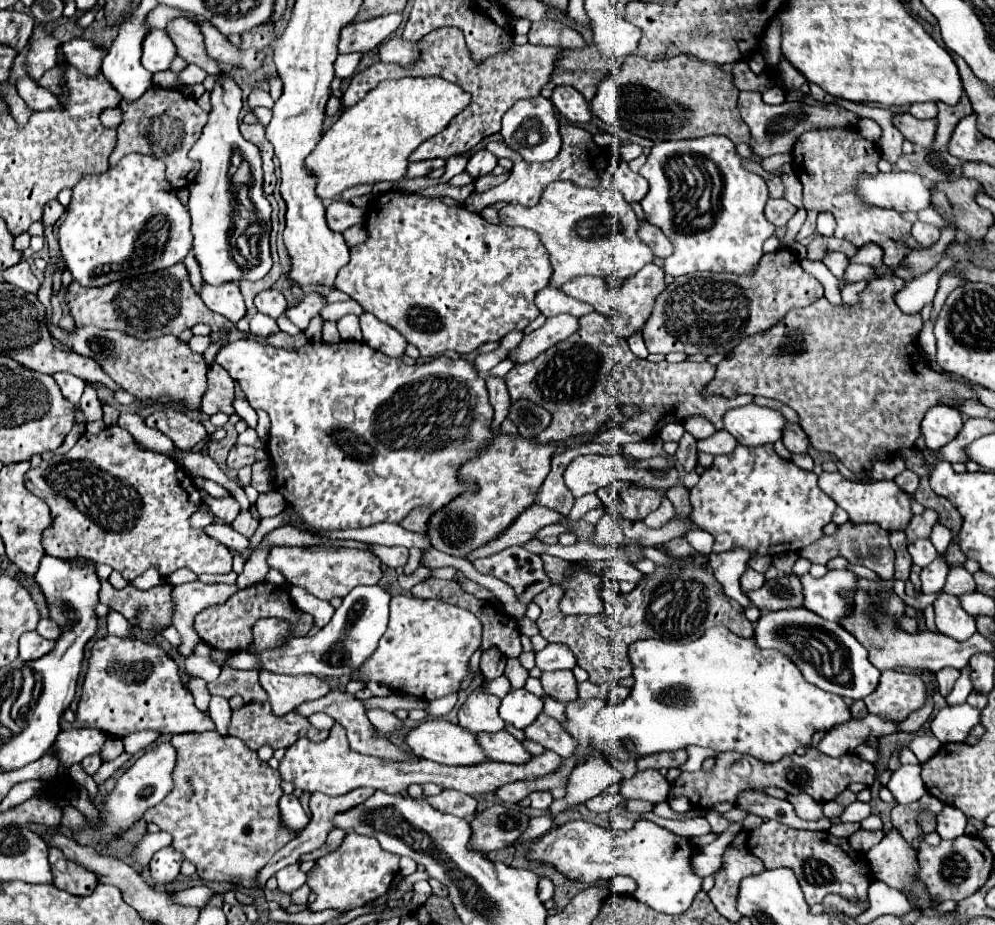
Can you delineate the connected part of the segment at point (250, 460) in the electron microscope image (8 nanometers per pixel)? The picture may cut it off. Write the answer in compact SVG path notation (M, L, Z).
M235 445L231 451L229 451L229 457L227 457L227 465L231 469L239 470L247 465L253 465L255 461L268 460L269 454L266 448L256 449L251 445Z

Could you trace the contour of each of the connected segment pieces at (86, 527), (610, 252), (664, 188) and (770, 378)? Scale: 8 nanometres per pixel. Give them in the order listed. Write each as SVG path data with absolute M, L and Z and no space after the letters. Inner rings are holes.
M115 425L115 427L107 427L107 429L101 431L99 435L85 433L85 435L77 441L77 445L75 445L67 455L55 453L51 459L43 459L41 465L31 467L31 469L25 473L25 487L27 487L31 493L35 493L37 497L41 497L41 499L49 505L49 509L51 509L53 525L45 531L45 539L43 539L43 545L45 545L45 549L47 549L49 555L55 555L55 557L79 557L79 555L81 555L81 557L85 557L85 559L93 559L93 561L97 561L97 563L105 563L105 565L113 567L115 571L119 571L119 573L123 575L123 579L129 581L129 583L131 583L135 577L139 577L141 573L145 573L149 567L159 567L159 571L161 571L163 577L169 577L173 571L177 571L177 569L181 569L181 567L187 567L187 569L191 569L191 571L197 573L197 575L199 575L199 573L229 573L229 571L231 571L233 557L231 557L229 549L227 549L225 545L221 545L219 541L215 541L213 537L209 537L203 529L195 529L195 527L189 525L189 517L191 517L193 513L197 513L199 507L203 505L201 493L199 493L197 487L193 485L193 479L191 479L185 471L181 471L179 465L177 465L173 459L169 459L169 457L165 457L165 455L161 455L161 453L155 453L155 451L139 451L137 445L135 445L135 441L133 441L133 437L131 437L131 433L125 431L125 429L121 429L121 427L117 427L117 425Z
M555 181L545 189L535 207L519 207L509 203L499 211L499 219L505 225L533 229L539 235L553 267L549 281L551 287L561 287L581 275L631 277L655 257L637 237L639 221L631 205L617 191L607 187L581 189L569 181Z
M707 135L685 141L663 141L651 147L647 163L639 171L649 181L649 193L641 201L645 217L659 227L673 243L675 251L665 259L665 273L679 277L697 271L729 271L751 275L763 257L763 243L775 233L775 225L763 215L769 199L763 177L741 167L735 143L721 135Z
M881 277L881 279L873 279L869 281L869 285L865 287L865 291L859 295L859 303L853 305L853 307L845 307L845 305L839 305L839 307L833 307L825 297L815 301L813 305L809 307L801 307L801 309L791 309L787 311L787 315L783 317L783 321L777 321L771 329L763 331L763 333L755 333L755 337L747 337L747 341L739 343L719 365L717 365L717 373L715 373L715 379L707 385L707 389L703 389L703 395L705 397L737 397L737 395L743 395L743 393L751 393L751 395L763 395L763 397L771 397L771 399L777 399L789 407L793 407L797 413L799 413L799 425L803 427L803 431L807 433L809 437L809 443L821 451L821 453L831 453L835 455L849 471L857 471L857 473L867 473L871 471L871 467L877 463L877 461L885 461L889 459L889 455L897 453L899 449L905 449L905 447L913 447L915 439L921 435L919 433L919 425L921 425L921 419L925 415L927 409L931 409L933 405L939 405L939 399L945 397L945 395L957 395L957 397L965 397L965 399L973 399L975 393L967 387L965 381L951 381L947 379L943 373L935 373L933 369L927 367L925 359L921 357L921 353L917 351L917 333L921 329L921 315L905 315L901 313L901 309L895 305L893 301L893 295L903 287L903 279L899 277Z

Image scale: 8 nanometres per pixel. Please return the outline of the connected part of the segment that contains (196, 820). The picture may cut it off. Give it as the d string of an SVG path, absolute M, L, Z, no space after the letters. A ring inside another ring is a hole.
M217 731L205 733L183 733L171 739L177 749L177 765L173 769L173 791L153 809L145 813L147 823L157 823L161 831L173 835L173 849L181 851L185 859L197 865L197 873L205 881L233 883L245 889L257 885L257 873L267 865L267 861L285 847L297 833L285 833L279 799L283 795L281 775L267 763L259 761L257 753L247 749L237 737L223 739Z

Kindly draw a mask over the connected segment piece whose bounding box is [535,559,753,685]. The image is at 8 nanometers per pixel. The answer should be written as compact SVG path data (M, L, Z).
M673 559L673 565L655 565L655 571L651 575L645 575L643 581L639 581L639 585L631 593L603 595L605 605L599 615L563 615L559 609L557 593L563 593L563 589L559 589L557 585L551 585L551 589L545 589L543 593L539 593L539 597L535 597L535 603L543 611L541 617L537 619L539 631L549 643L567 645L575 653L577 665L585 669L589 673L589 681L597 685L615 683L631 675L633 667L627 657L627 649L637 639L653 637L653 639L663 639L663 641L689 643L715 625L725 625L739 637L753 637L753 623L745 617L743 607L723 593L719 581L715 579L709 567L695 565L691 559Z

